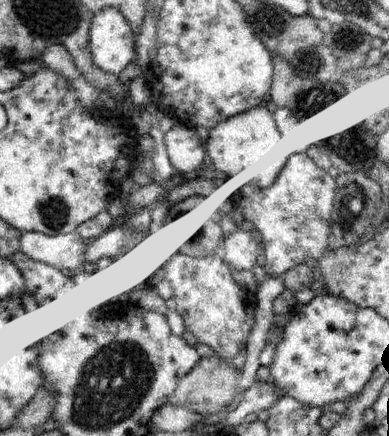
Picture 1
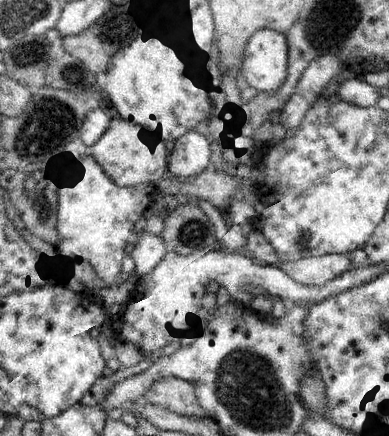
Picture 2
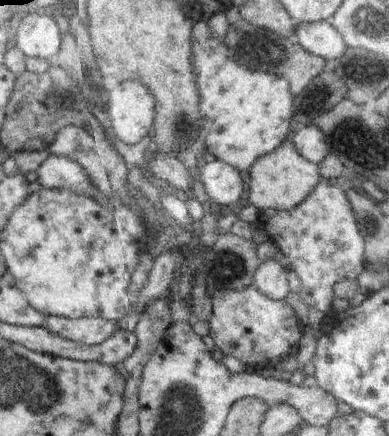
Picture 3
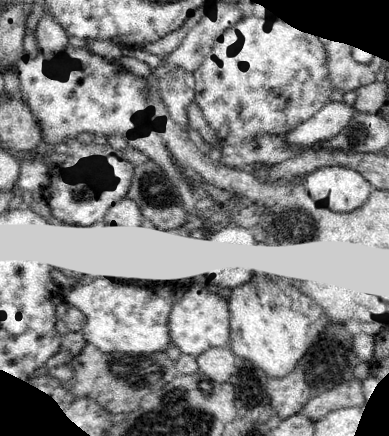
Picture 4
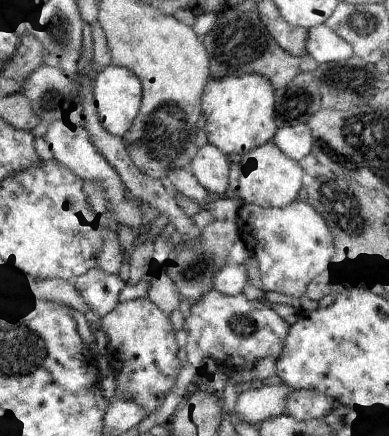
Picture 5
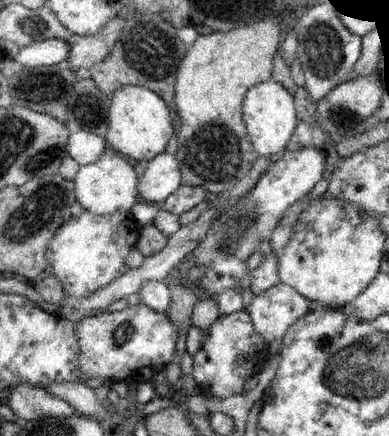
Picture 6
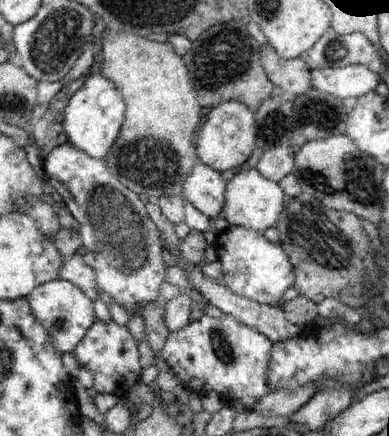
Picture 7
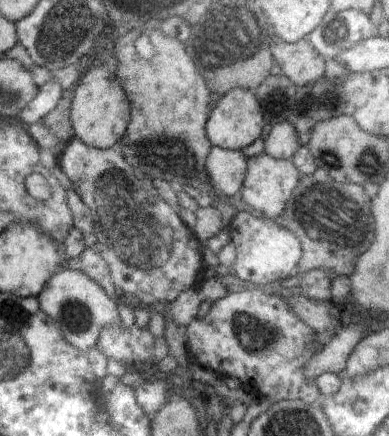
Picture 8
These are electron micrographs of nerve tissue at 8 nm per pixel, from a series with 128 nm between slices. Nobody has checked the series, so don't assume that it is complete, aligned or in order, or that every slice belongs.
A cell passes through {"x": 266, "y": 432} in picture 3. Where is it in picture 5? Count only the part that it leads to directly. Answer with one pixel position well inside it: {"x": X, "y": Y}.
{"x": 253, "y": 406}

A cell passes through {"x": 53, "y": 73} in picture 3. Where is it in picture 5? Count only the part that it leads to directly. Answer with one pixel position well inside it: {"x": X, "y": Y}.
{"x": 14, "y": 79}

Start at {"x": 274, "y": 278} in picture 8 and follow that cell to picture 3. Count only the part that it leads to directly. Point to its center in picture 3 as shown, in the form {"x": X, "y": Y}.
{"x": 322, "y": 240}

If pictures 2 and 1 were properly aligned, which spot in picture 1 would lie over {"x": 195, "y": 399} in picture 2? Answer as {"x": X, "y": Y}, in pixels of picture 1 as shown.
{"x": 171, "y": 394}

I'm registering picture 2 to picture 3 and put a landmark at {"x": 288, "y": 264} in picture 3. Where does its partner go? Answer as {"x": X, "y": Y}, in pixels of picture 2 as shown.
{"x": 136, "y": 241}

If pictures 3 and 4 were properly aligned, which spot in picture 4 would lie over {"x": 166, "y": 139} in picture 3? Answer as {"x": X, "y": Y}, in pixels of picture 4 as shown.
{"x": 298, "y": 214}

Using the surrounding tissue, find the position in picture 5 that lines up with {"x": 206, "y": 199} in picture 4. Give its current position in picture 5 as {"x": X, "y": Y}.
{"x": 179, "y": 214}

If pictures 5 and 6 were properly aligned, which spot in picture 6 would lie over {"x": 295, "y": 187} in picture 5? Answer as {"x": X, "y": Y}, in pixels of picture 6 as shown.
{"x": 79, "y": 192}

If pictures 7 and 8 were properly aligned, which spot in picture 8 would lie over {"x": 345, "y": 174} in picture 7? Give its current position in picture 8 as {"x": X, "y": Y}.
{"x": 358, "y": 148}

